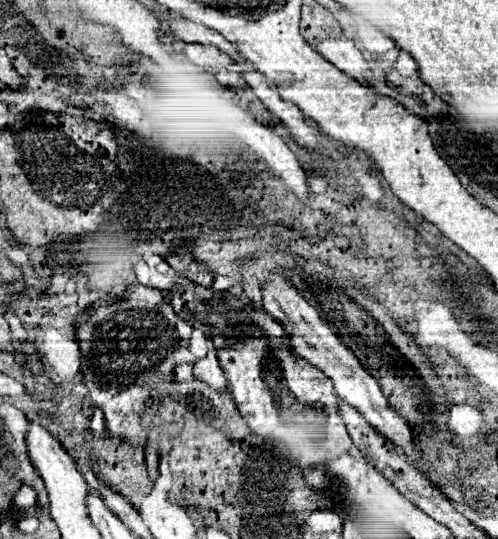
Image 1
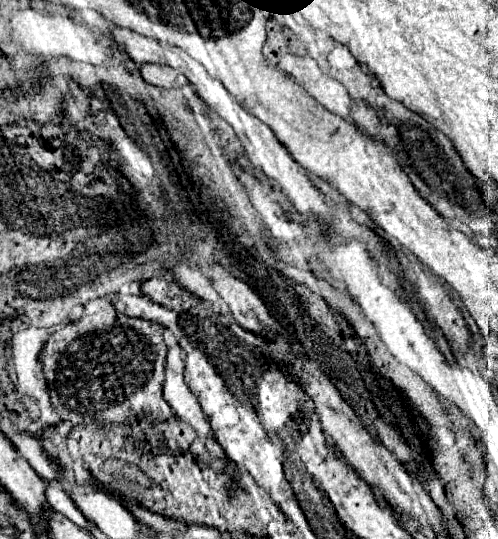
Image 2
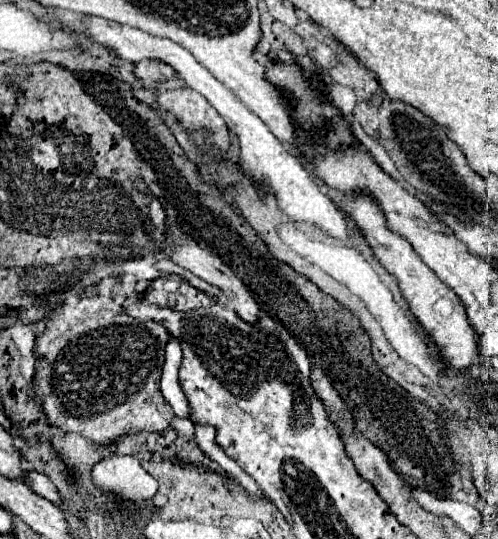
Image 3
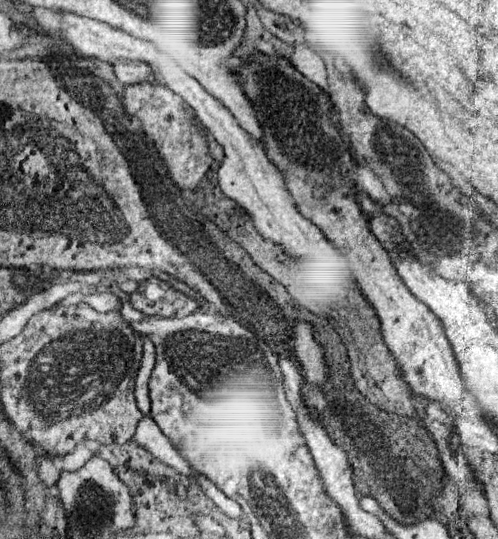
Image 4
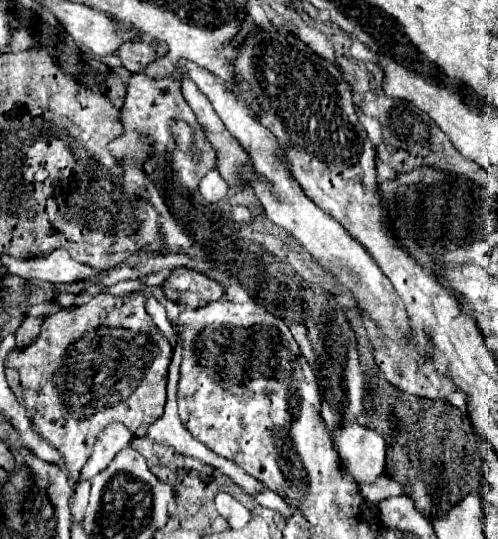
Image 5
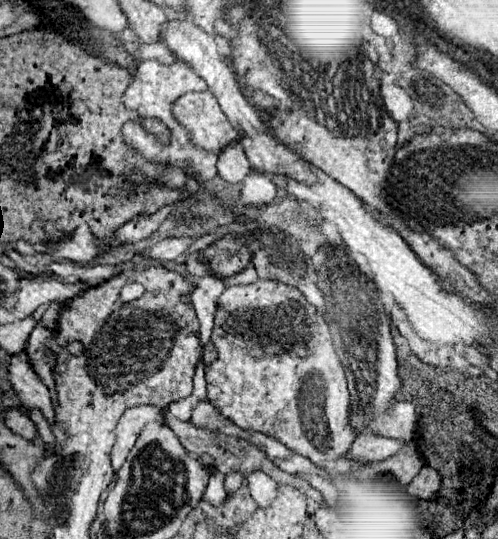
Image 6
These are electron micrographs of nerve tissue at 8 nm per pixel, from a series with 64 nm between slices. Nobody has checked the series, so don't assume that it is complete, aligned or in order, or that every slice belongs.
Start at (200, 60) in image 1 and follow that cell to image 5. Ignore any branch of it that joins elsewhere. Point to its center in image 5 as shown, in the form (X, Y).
(134, 55)

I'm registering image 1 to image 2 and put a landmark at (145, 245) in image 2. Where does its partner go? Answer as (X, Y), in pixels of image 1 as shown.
(175, 222)

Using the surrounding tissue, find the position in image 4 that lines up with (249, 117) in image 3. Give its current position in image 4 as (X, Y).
(235, 128)

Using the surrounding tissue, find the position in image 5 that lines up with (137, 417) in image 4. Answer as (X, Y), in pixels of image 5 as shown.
(165, 410)

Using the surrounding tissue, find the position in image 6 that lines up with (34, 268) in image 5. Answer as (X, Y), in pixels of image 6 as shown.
(59, 250)

